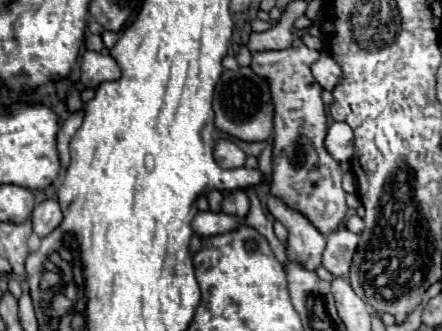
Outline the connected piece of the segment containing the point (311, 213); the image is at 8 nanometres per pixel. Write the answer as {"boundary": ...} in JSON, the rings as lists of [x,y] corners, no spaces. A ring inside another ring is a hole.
{"boundary":[[[300,38],[282,52],[252,54],[250,68],[270,82],[274,102],[274,166],[272,166],[272,194],[290,208],[302,212],[322,234],[338,230],[348,206],[342,190],[340,164],[326,152],[326,112],[320,98],[322,86],[314,80],[310,66],[320,52],[310,50]]]}

